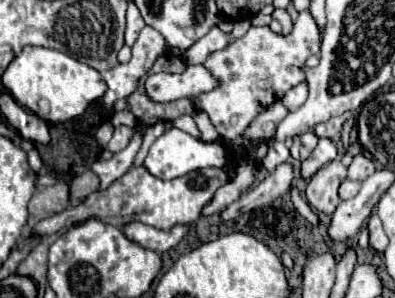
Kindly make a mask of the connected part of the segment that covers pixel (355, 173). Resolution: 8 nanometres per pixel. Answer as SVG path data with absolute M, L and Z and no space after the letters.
M357 154L353 158L353 164L347 168L347 180L363 182L375 172L375 160L369 154Z

